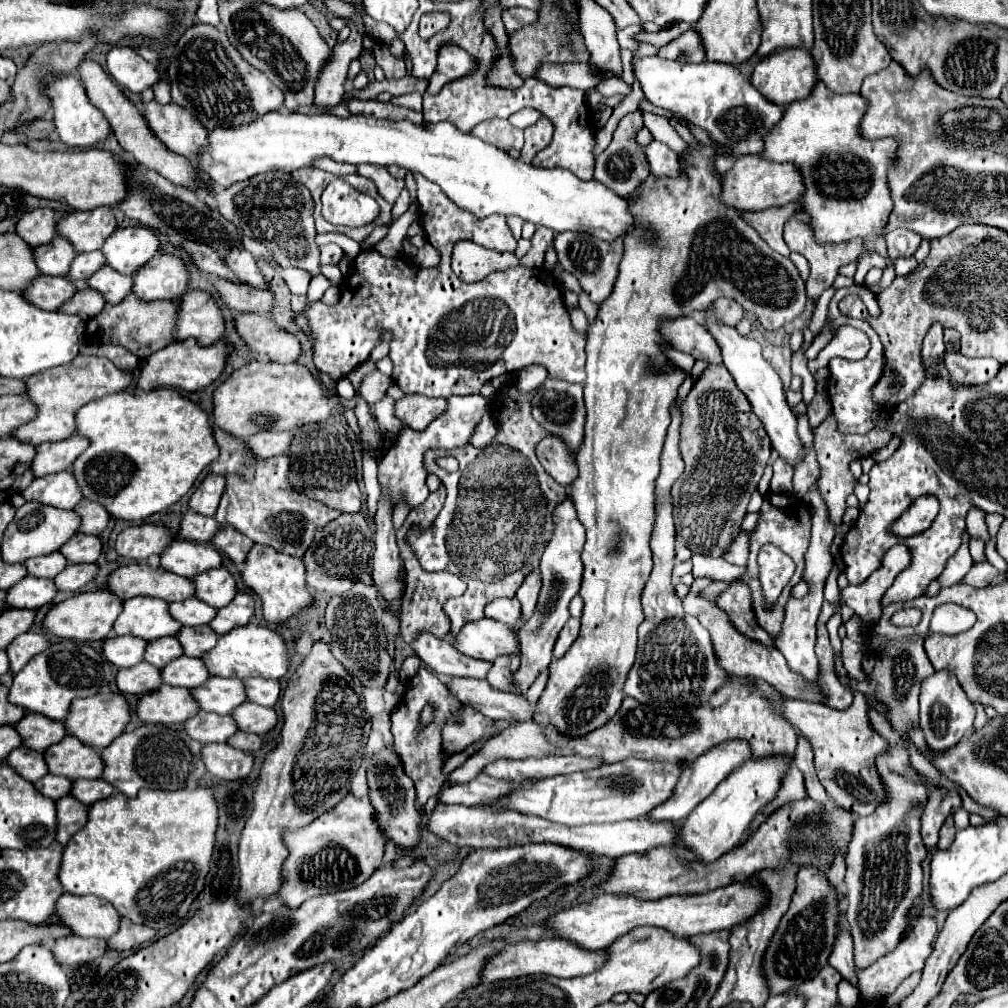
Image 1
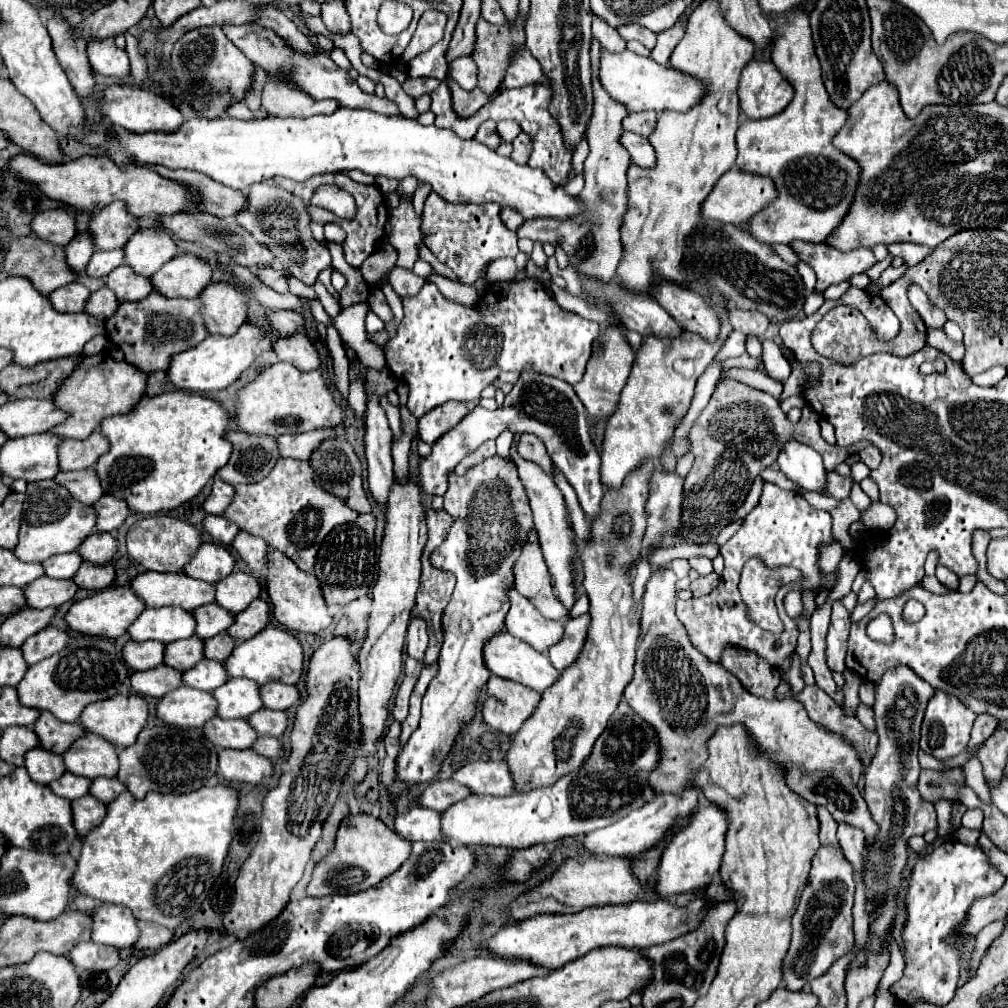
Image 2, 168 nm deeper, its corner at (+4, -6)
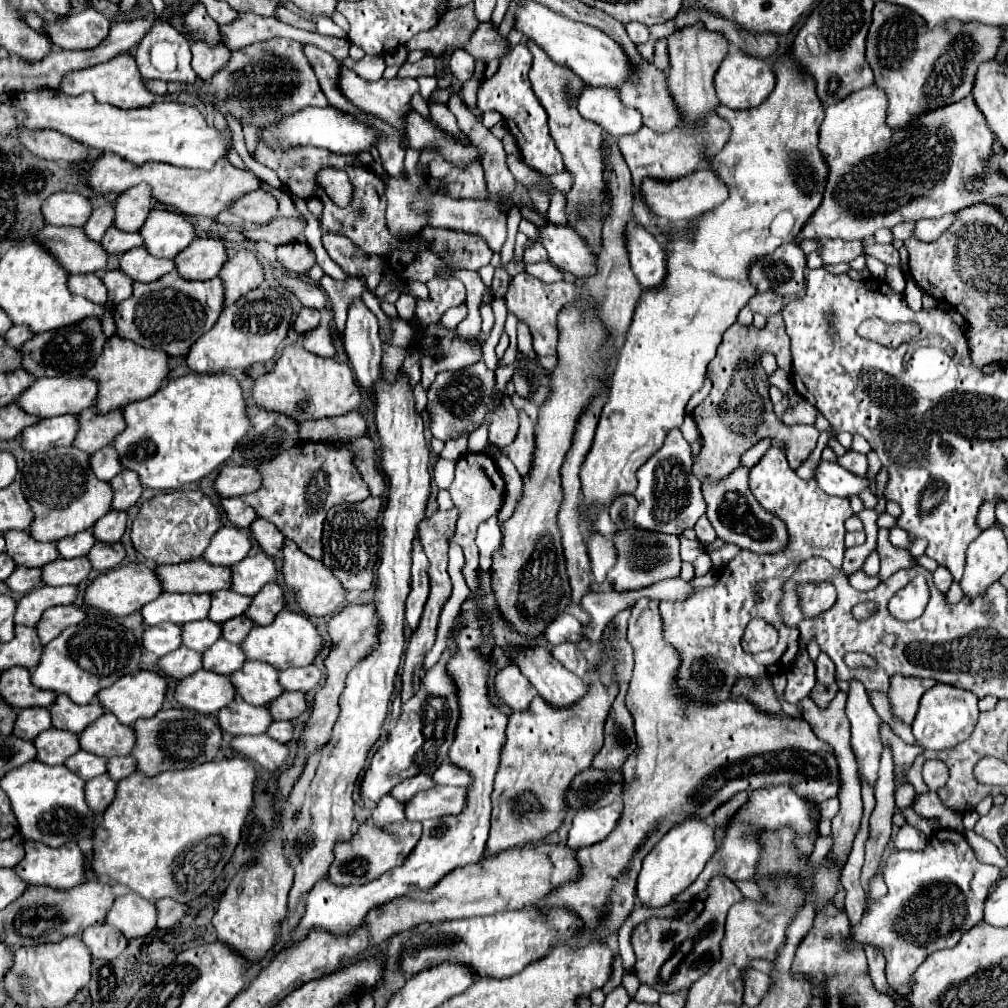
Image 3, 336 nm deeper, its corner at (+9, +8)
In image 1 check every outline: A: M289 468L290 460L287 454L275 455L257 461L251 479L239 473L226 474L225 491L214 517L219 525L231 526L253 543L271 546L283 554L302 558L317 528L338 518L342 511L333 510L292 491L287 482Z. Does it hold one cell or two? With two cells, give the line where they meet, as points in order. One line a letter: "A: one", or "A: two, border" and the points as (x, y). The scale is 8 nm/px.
A: one

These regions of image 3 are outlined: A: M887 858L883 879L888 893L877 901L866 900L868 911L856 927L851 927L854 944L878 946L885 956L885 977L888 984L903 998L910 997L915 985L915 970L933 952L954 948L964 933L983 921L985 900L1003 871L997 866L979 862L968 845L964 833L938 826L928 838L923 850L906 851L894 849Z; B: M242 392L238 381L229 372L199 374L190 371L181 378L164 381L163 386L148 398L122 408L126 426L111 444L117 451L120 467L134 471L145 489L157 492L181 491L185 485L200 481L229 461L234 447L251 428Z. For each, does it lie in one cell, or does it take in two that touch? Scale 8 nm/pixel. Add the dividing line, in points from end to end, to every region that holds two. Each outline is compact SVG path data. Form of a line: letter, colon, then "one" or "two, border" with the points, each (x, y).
A: one
B: one

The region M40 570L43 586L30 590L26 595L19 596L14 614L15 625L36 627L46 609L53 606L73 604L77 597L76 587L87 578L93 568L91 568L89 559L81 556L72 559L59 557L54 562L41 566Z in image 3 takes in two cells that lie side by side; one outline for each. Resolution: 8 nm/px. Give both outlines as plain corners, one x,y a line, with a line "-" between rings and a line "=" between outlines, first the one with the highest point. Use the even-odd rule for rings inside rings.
59,557
40,567
42,585
45,586
67,586
77,587
83,582
93,570
87,557
64,559
=
45,586
19,596
14,614
15,625
36,627
46,609
73,604
77,594
75,586

